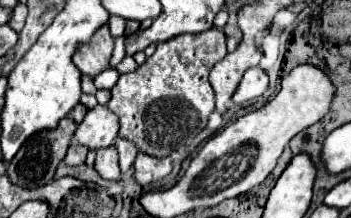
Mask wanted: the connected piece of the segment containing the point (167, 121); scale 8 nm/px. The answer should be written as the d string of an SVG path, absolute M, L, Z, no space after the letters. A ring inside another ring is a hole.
M216 27L204 33L186 33L158 43L156 53L148 57L144 65L132 73L120 75L118 83L112 87L108 109L120 117L120 137L132 141L142 153L152 157L168 157L172 151L186 147L188 137L198 135L206 127L208 115L214 111L214 91L208 81L208 73L220 59L226 57L226 53L226 35Z

